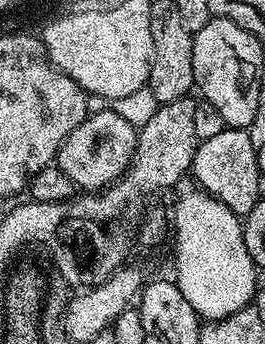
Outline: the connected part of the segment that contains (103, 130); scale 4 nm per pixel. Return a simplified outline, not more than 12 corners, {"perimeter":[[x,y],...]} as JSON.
{"perimeter":[[92,111],[65,138],[57,166],[79,190],[115,183],[137,130]]}

